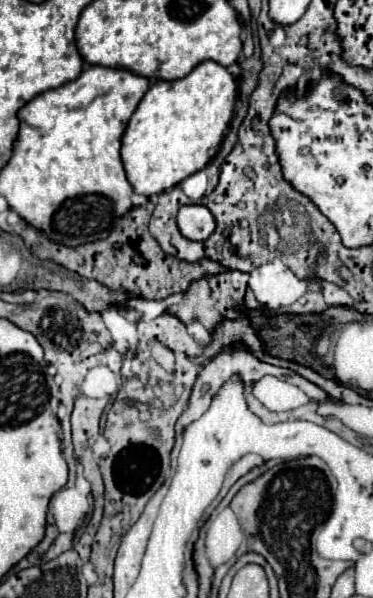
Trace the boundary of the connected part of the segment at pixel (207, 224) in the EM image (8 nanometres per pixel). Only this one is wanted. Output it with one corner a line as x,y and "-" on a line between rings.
182,205
178,211
178,227
186,239
204,241
216,229
216,221
204,205

